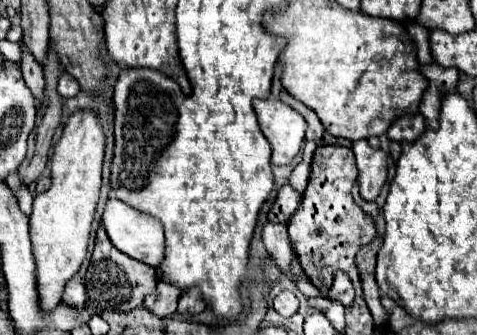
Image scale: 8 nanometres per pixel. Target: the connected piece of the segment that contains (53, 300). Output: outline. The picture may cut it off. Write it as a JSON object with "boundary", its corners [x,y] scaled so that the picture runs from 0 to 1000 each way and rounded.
{"boundary":[[[164,325],[147,337],[130,409],[109,463],[109,552],[101,570],[71,588],[63,642],[67,749],[75,755],[75,827],[84,839],[84,899],[109,922],[126,904],[134,851],[168,803],[180,767],[189,672],[205,612],[210,516],[218,481],[222,409],[214,391],[210,343],[197,331]]]}

